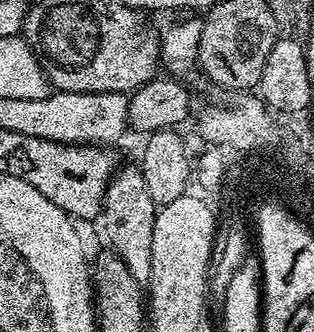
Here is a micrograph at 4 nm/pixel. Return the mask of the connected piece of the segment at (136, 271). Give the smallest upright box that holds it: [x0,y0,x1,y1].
[102,167,158,282]

